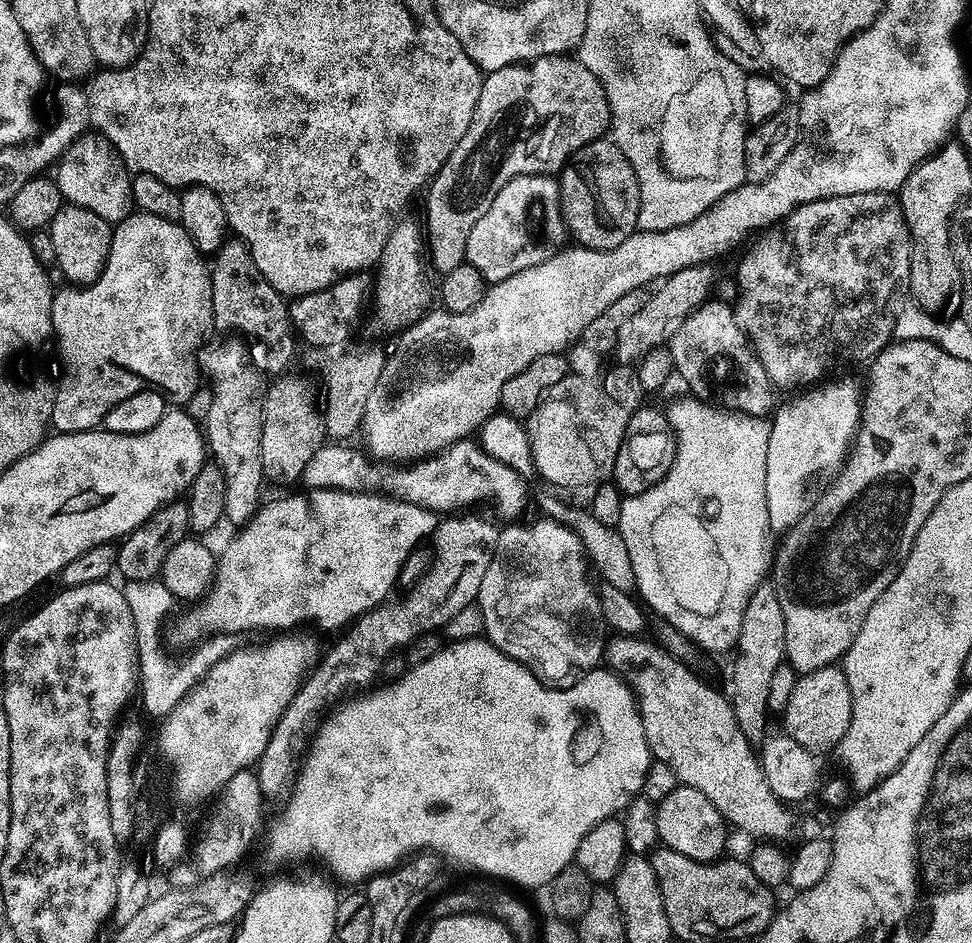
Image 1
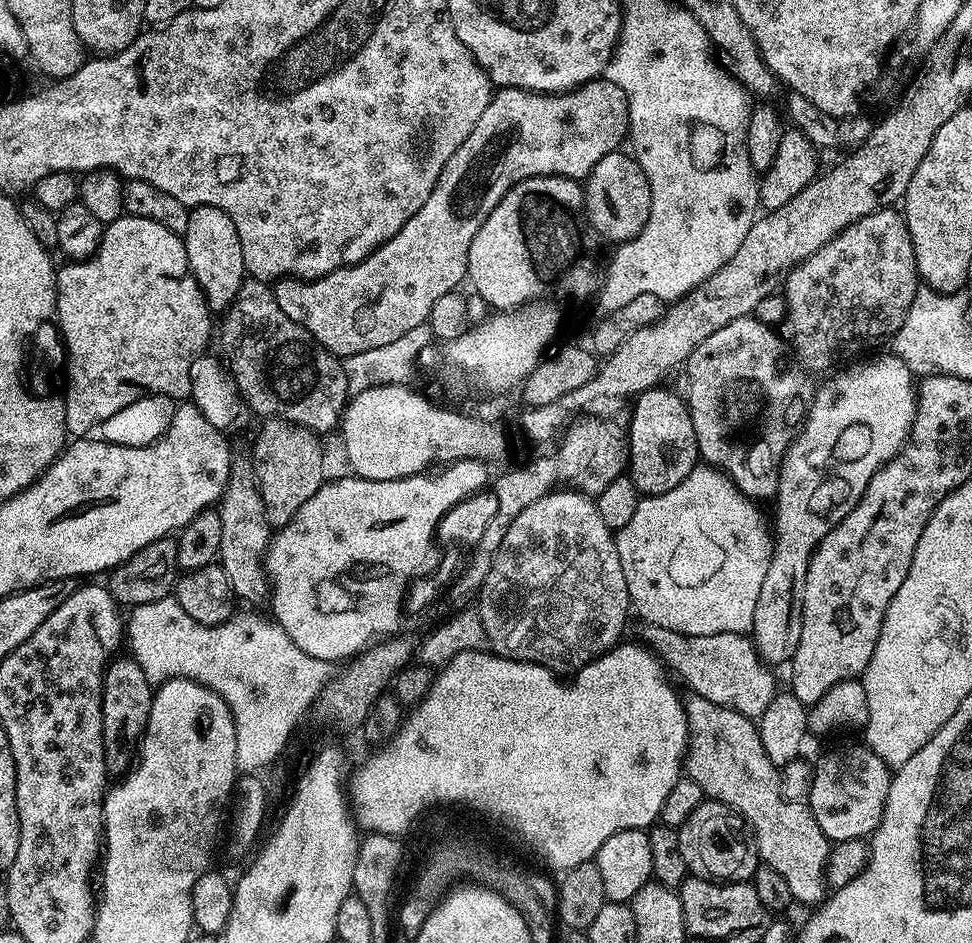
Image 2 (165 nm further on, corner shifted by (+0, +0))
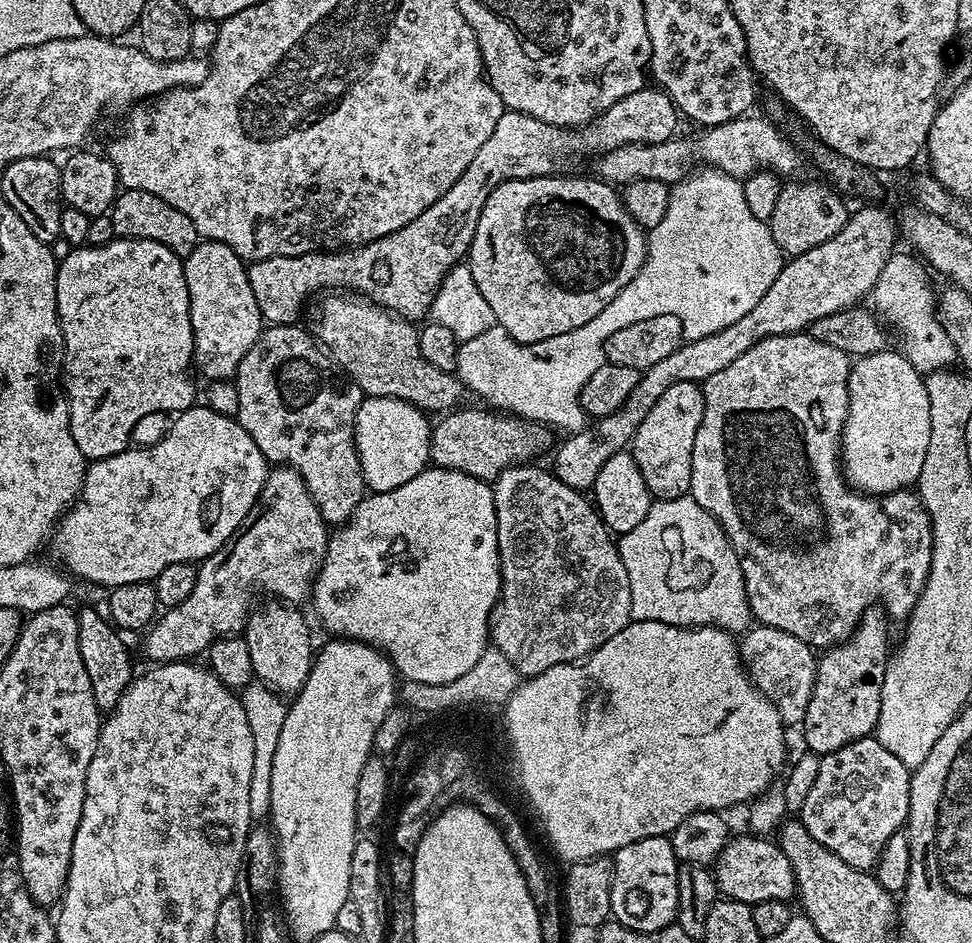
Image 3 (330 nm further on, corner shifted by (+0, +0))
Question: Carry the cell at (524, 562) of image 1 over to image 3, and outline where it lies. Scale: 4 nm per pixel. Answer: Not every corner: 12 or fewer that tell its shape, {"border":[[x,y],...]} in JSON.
{"border":[[535,463],[494,481],[490,640],[521,677],[632,620],[617,541]]}

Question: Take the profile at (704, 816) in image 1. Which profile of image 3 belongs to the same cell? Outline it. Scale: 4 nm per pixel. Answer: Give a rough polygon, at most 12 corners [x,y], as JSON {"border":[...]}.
{"border":[[733,835],[714,879],[727,899],[791,901],[796,879],[779,843]]}

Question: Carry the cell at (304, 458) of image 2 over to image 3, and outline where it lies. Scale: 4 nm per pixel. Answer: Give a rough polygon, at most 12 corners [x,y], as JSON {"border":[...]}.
{"border":[[273,467],[199,561],[190,598],[143,633],[156,664],[243,633],[259,592],[307,601],[329,525]]}

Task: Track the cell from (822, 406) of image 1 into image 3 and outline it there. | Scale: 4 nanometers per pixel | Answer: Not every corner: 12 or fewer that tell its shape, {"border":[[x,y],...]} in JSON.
{"border":[[899,350],[848,369],[844,479],[908,490],[930,446],[924,376]]}

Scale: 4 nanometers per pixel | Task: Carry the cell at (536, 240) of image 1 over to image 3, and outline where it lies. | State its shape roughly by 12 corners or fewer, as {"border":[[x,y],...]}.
{"border":[[599,178],[507,180],[466,265],[523,344],[586,326],[645,229]]}

